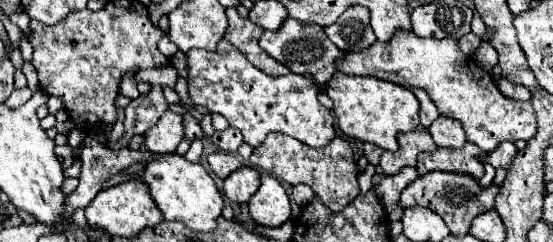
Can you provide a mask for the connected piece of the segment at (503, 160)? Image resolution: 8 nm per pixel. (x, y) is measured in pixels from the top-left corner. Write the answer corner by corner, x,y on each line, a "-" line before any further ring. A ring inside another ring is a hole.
501,142
493,152
481,156
481,160
489,162
495,168
509,168
515,154
517,154
517,146
513,142

